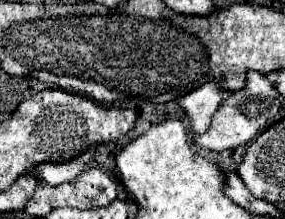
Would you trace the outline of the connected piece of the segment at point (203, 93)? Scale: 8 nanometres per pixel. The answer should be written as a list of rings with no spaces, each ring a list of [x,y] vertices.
[[[215,81],[215,83],[205,83],[195,91],[177,99],[179,107],[189,117],[189,127],[193,133],[203,133],[209,127],[209,121],[221,103],[221,95],[223,91]]]

